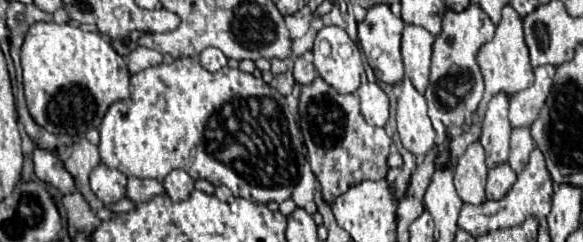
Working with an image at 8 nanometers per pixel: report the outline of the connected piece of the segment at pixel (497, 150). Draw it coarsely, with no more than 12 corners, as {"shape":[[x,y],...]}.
{"shape":[[508,96],[488,104],[480,136],[488,168],[508,160]]}

